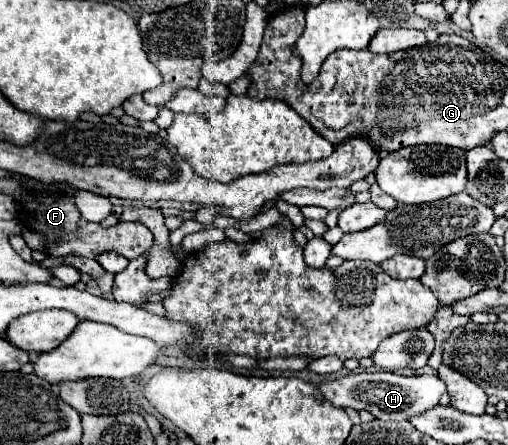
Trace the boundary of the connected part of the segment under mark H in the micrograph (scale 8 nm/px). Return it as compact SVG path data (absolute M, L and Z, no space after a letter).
M390 370L382 372L360 372L350 374L340 380L330 380L318 384L326 400L340 408L368 410L378 420L410 420L416 414L422 414L440 404L440 398L446 394L446 384L438 374L420 374L420 376L400 376Z

